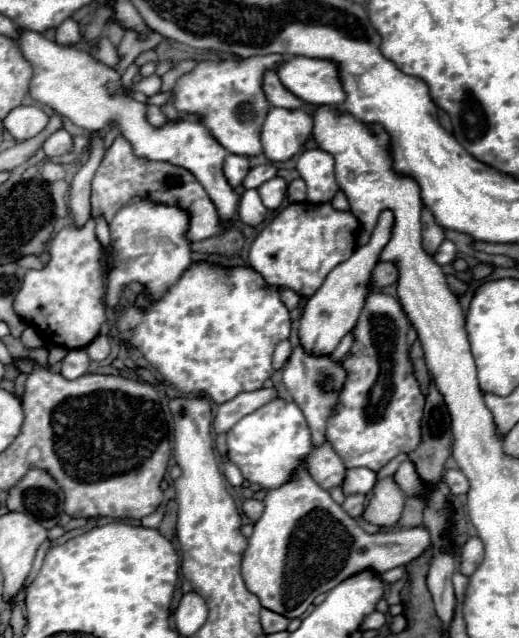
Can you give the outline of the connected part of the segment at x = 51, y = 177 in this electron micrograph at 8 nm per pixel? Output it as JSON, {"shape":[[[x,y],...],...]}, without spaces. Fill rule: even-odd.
{"shape":[[[45,162],[43,168],[41,168],[41,176],[43,176],[47,182],[63,180],[63,178],[65,178],[65,168],[63,168],[63,164],[57,164],[57,162]]]}

